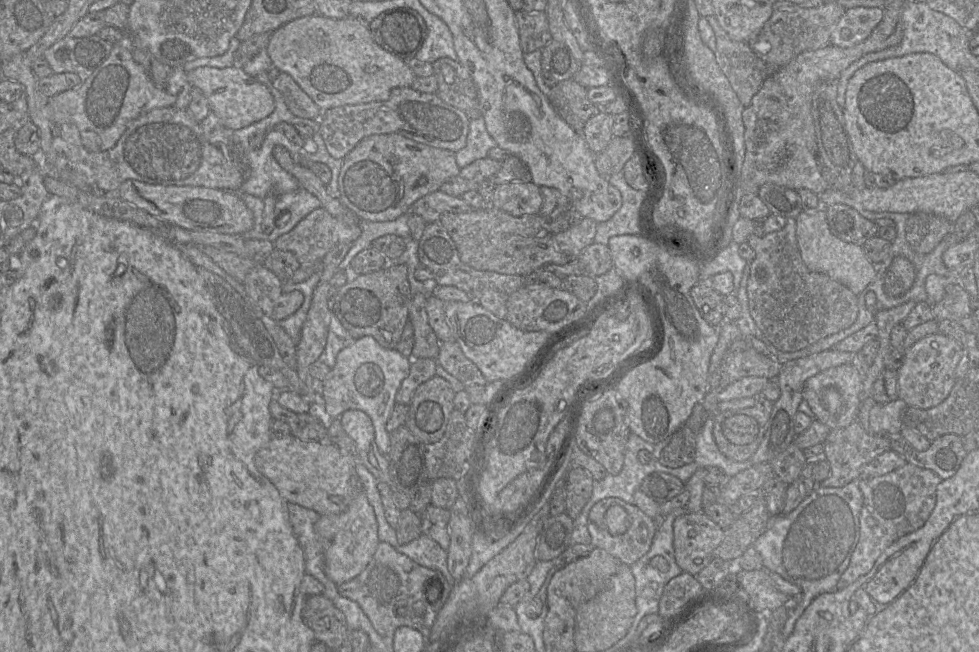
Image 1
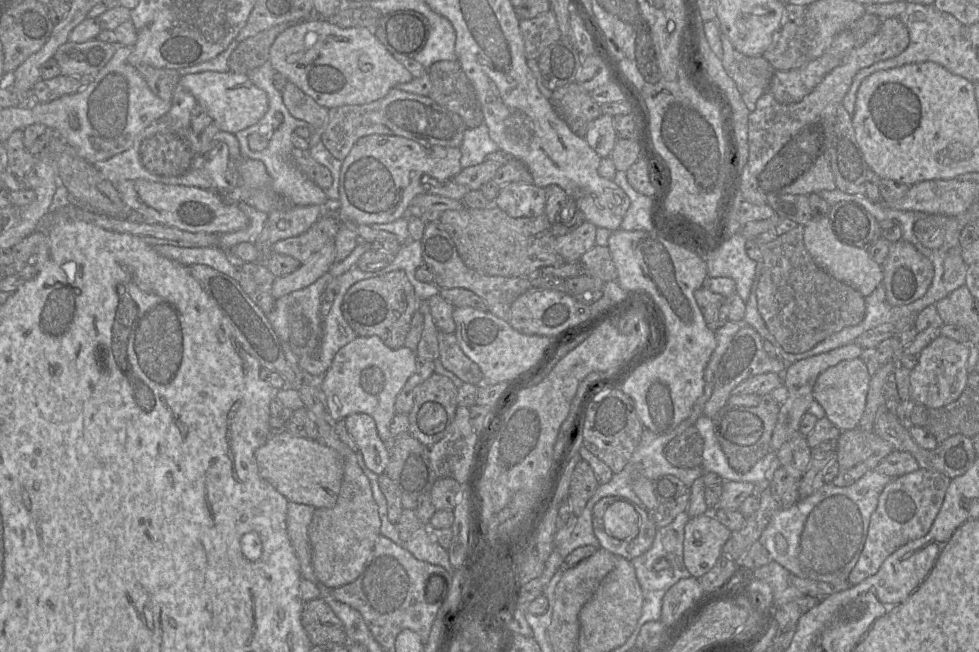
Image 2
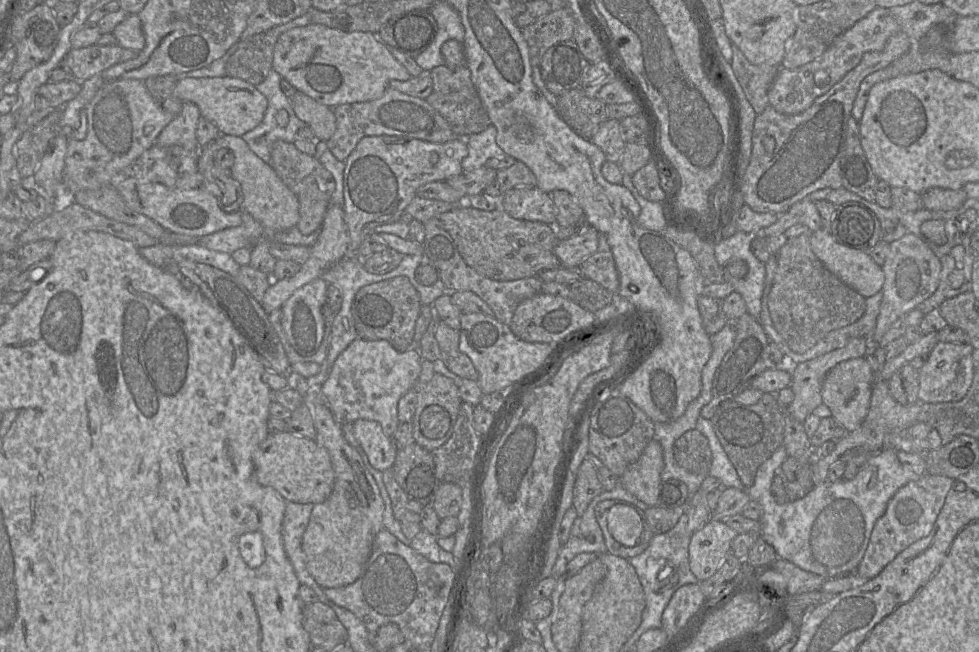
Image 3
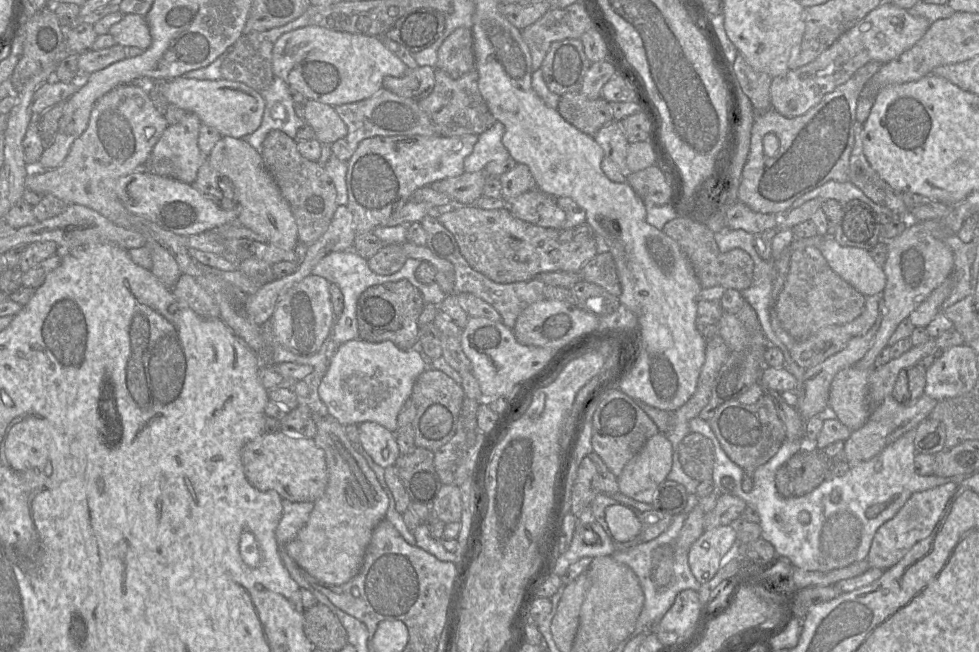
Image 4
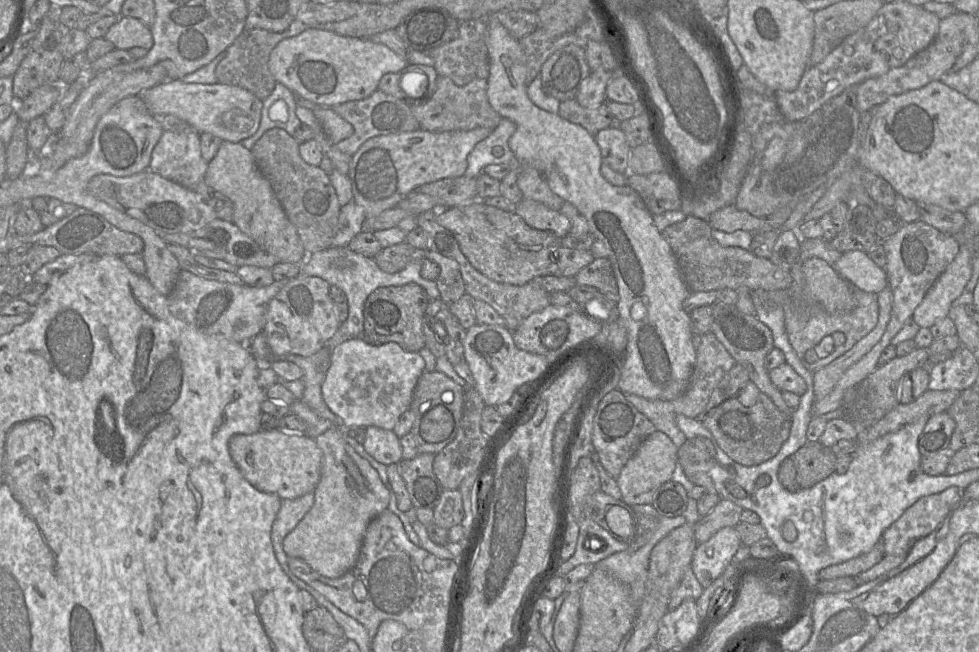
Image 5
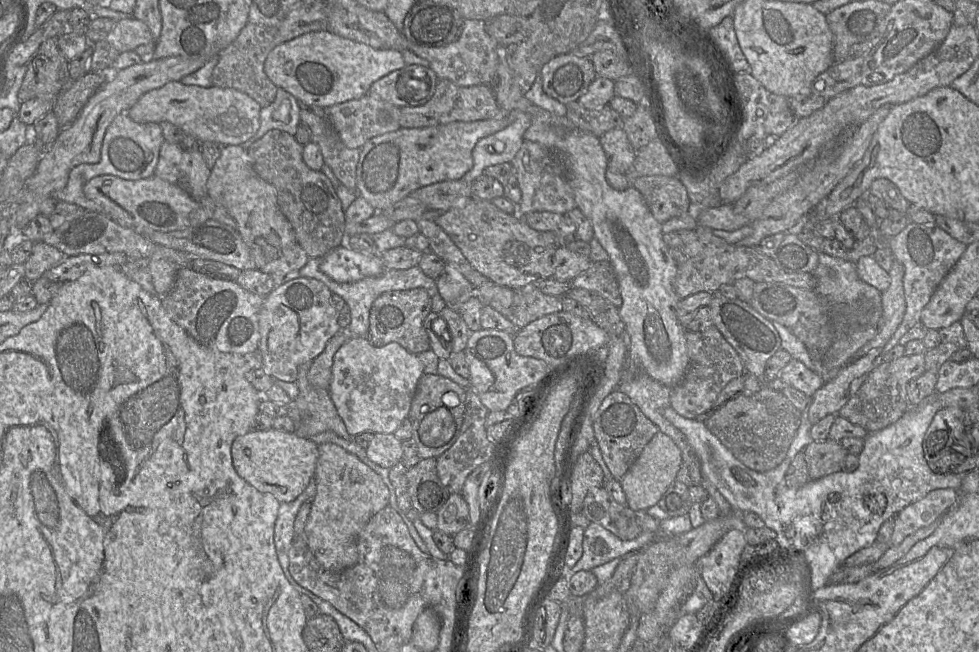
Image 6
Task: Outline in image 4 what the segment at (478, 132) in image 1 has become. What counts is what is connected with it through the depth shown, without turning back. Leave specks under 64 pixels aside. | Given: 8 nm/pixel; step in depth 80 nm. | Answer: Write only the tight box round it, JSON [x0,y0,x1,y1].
[464,121,511,172]

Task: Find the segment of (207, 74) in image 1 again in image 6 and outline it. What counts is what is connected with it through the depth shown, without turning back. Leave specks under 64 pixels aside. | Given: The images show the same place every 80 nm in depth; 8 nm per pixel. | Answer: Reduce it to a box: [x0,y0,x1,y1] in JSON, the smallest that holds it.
[127,81,261,146]

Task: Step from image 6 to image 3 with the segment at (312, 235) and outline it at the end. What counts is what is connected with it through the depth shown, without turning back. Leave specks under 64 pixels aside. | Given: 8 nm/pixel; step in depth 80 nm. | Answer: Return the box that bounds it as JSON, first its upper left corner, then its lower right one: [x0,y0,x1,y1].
[269,140,335,235]

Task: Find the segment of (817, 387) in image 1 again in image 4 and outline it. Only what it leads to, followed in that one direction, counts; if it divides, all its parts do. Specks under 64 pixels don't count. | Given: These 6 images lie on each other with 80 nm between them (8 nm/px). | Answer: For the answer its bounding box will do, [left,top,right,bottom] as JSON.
[828,366,871,431]

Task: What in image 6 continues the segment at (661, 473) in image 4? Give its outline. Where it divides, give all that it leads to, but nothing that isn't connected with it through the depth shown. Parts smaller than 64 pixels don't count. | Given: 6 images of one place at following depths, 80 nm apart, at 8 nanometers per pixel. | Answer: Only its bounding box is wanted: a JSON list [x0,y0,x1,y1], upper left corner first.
[620,431,682,511]

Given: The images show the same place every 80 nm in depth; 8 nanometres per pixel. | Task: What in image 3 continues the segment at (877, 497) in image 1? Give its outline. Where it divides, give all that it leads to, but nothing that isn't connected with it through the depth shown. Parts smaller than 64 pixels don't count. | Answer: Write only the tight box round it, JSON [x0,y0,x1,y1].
[855,474,954,579]

